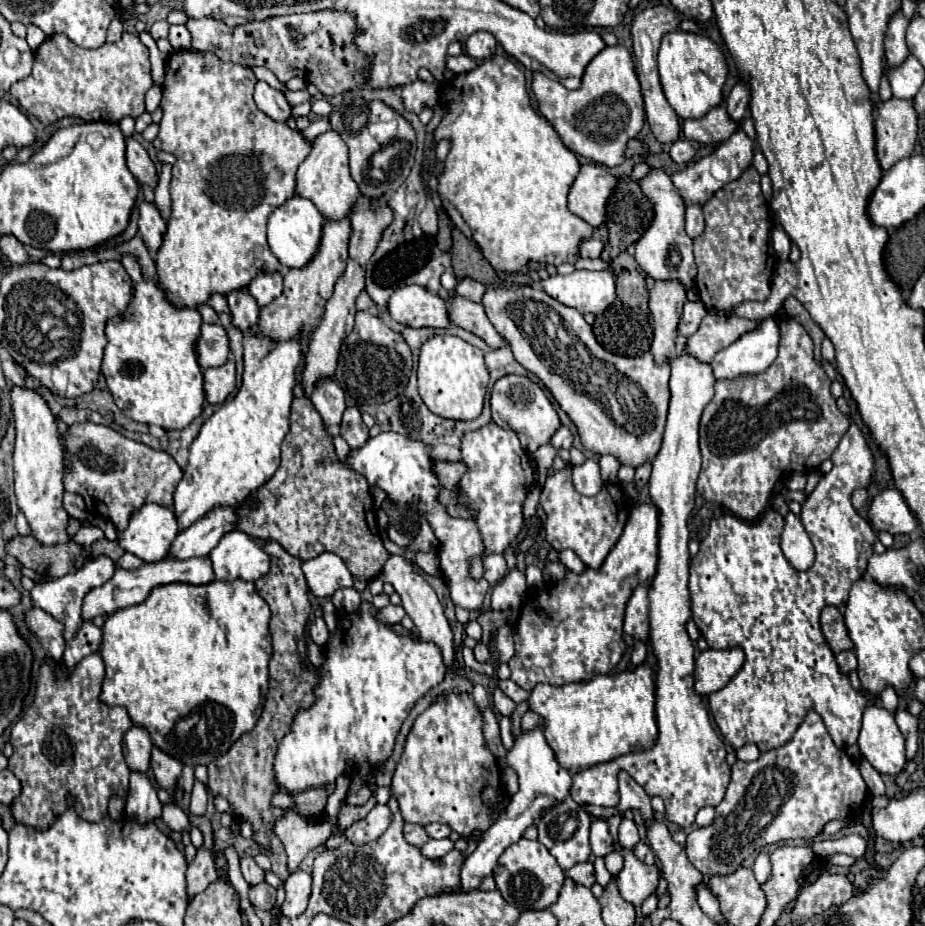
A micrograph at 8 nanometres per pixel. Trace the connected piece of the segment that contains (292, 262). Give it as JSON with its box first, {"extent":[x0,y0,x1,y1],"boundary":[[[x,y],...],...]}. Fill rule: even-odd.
{"extent":[268,196,324,268],"boundary":[[[294,196],[292,200],[276,208],[268,220],[268,244],[272,254],[286,268],[304,268],[318,252],[322,226],[324,226],[324,216],[318,212],[318,208],[310,200]]]}

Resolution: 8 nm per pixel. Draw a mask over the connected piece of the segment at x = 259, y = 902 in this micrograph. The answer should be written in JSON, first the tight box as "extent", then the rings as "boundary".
{"extent":[250,882,276,910],"boundary":[[[266,882],[250,886],[250,902],[254,908],[270,910],[276,902],[276,889]]]}

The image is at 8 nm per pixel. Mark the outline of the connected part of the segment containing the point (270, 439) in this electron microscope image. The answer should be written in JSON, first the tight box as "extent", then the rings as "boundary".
{"extent":[174,332,302,530],"boundary":[[[260,332],[244,336],[244,380],[240,390],[230,402],[224,402],[200,428],[200,434],[190,446],[188,466],[184,470],[184,478],[174,490],[174,514],[178,520],[178,528],[186,530],[208,512],[220,506],[238,506],[252,492],[256,492],[270,476],[276,472],[280,464],[280,446],[290,428],[290,404],[292,404],[292,388],[296,380],[296,366],[300,362],[302,346],[296,340],[288,342],[270,342]]]}

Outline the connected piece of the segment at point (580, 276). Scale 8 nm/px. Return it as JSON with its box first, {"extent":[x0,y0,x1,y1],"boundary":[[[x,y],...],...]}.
{"extent":[540,270,616,314],"boundary":[[[574,270],[568,276],[540,280],[540,286],[580,314],[600,314],[616,300],[616,276],[612,270]]]}

